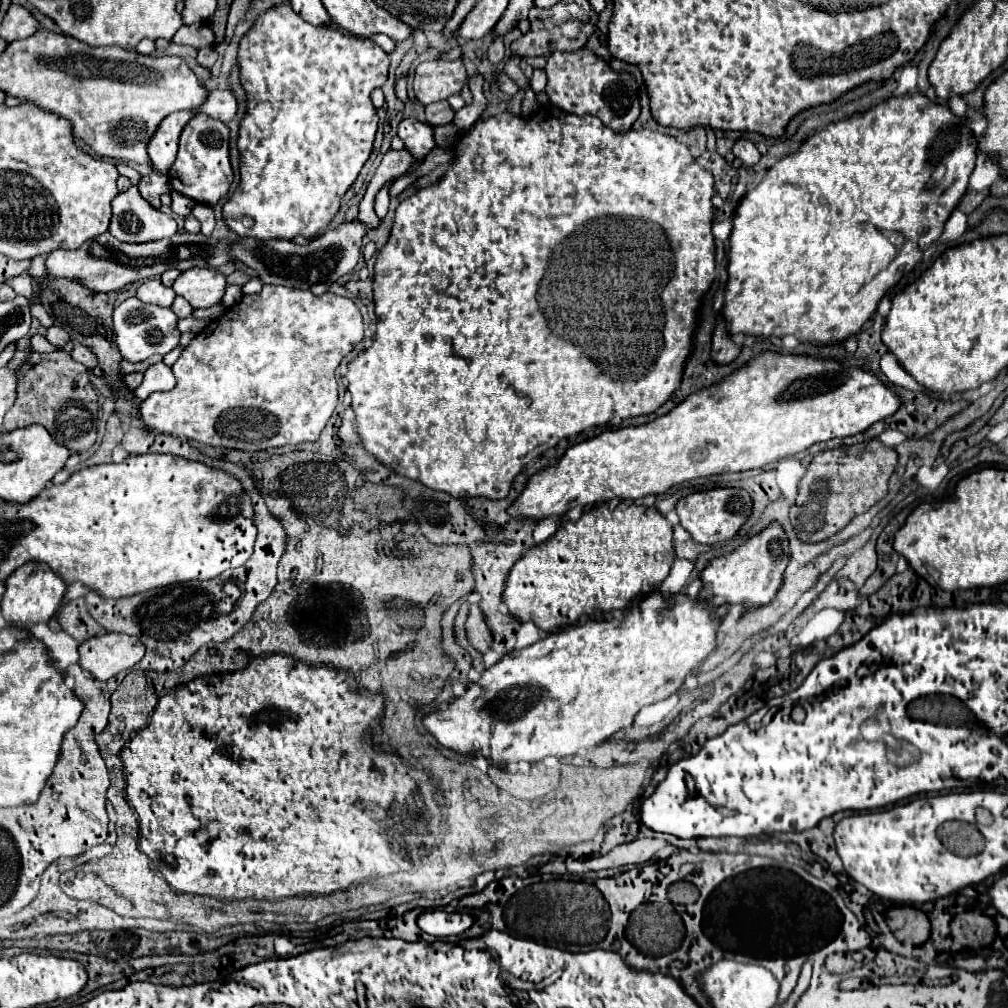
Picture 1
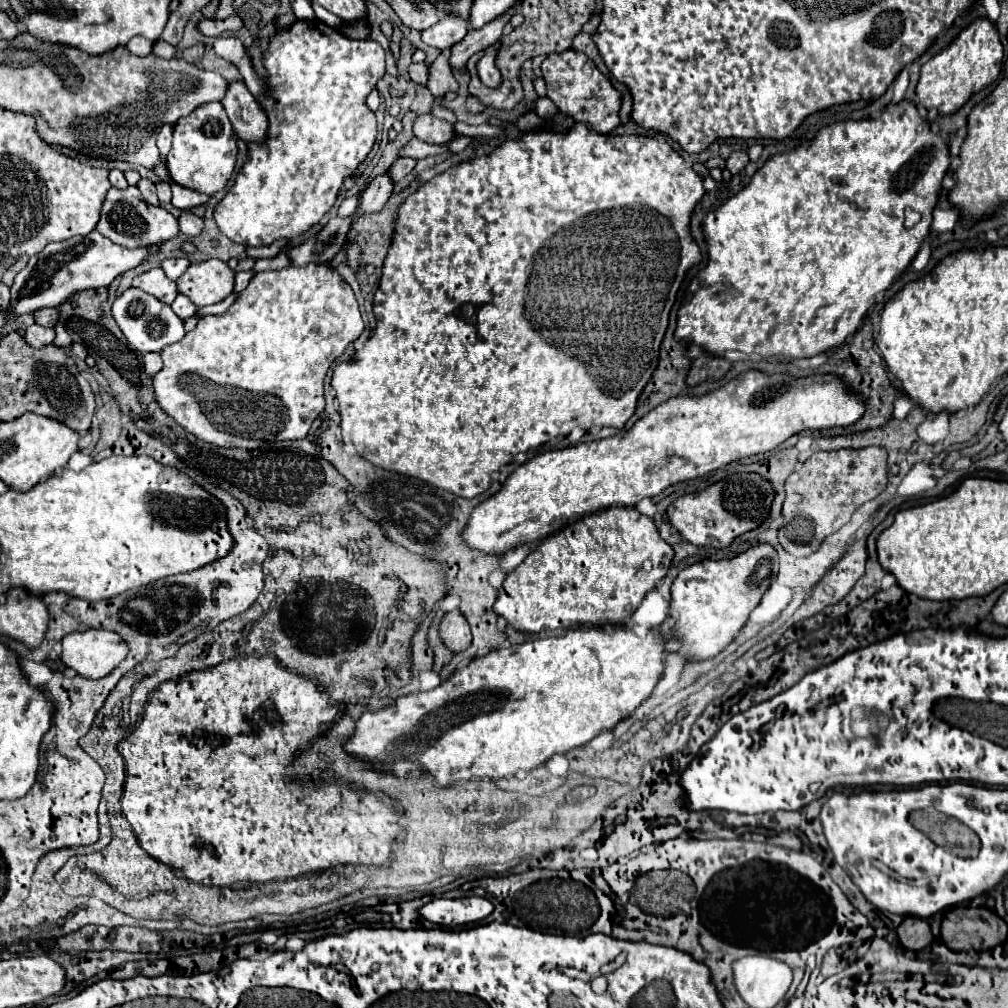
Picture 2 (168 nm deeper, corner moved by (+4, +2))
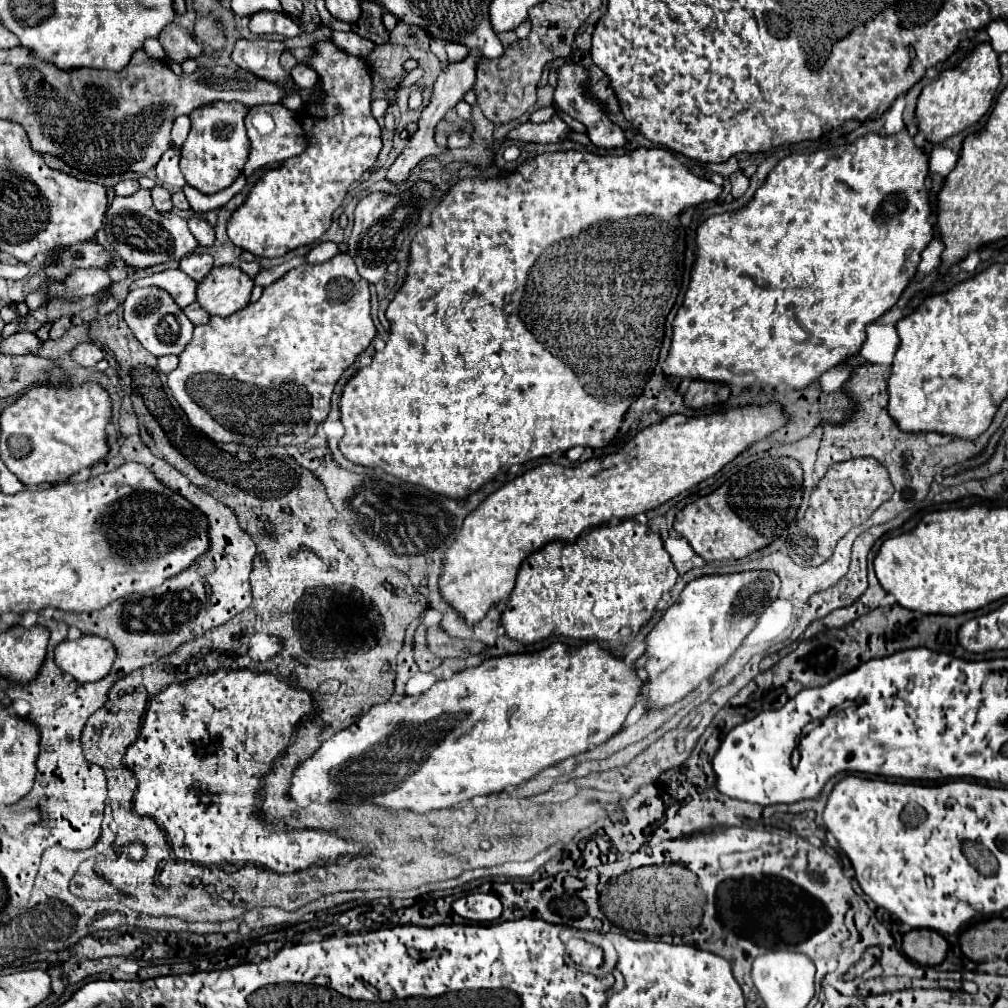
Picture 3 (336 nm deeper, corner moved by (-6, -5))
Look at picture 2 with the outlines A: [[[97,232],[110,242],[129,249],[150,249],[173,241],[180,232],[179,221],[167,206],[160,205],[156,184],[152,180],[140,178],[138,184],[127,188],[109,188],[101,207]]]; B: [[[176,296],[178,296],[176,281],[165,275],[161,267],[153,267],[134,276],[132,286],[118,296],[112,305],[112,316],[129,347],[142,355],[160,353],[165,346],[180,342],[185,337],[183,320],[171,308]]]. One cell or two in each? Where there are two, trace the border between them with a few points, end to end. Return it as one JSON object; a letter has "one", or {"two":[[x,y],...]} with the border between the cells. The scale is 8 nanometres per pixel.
{"A":{"two":[[136,184],[143,198],[151,204],[159,205]]},"B":{"two":[[132,286],[143,289],[170,305]]}}

